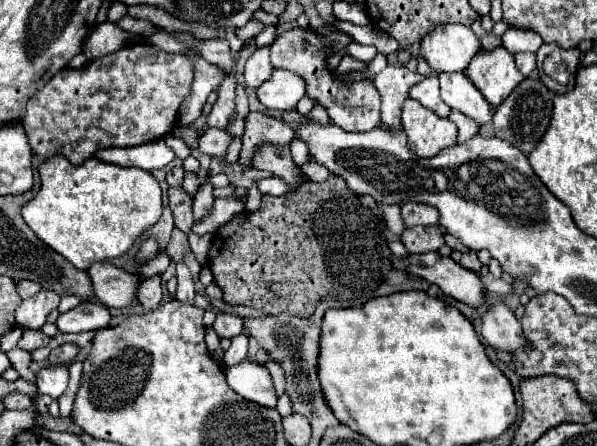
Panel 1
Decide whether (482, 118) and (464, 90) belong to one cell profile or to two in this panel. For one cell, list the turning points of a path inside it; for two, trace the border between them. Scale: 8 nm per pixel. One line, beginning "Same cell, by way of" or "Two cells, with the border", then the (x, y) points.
Same cell, by way of (466, 105)

